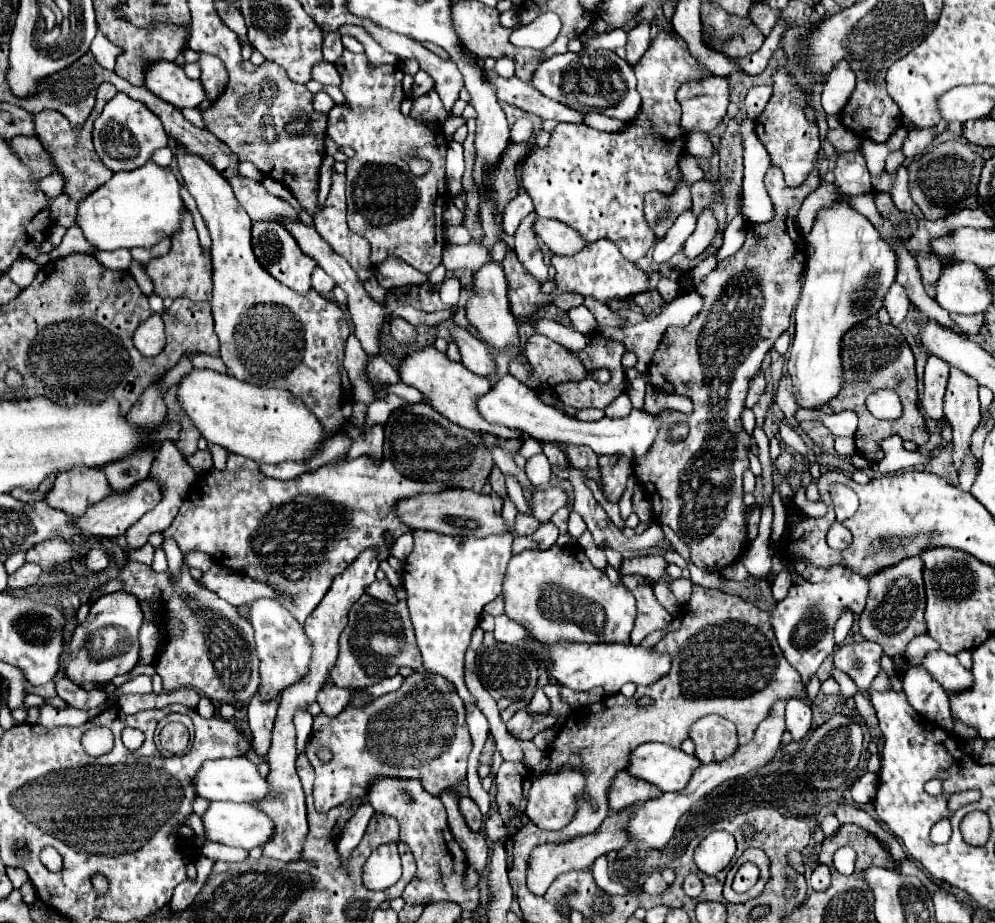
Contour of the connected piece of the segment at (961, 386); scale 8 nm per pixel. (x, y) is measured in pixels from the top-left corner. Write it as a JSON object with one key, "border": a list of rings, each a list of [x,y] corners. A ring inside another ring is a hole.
{"border":[[[951,366],[949,386],[945,392],[945,420],[953,432],[953,466],[961,472],[963,460],[971,448],[971,434],[979,426],[979,384],[963,370]]]}

